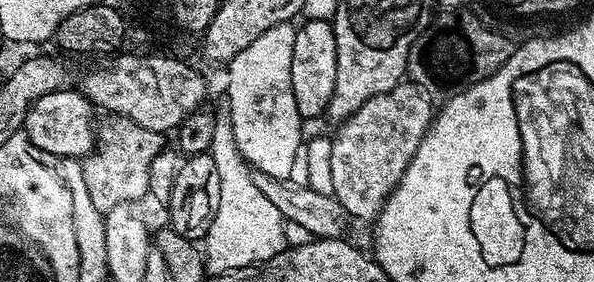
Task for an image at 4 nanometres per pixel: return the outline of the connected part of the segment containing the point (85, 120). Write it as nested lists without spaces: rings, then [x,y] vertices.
[[[76,88],[55,90],[42,96],[26,112],[22,132],[41,154],[56,158],[83,159],[94,150],[94,107]]]

